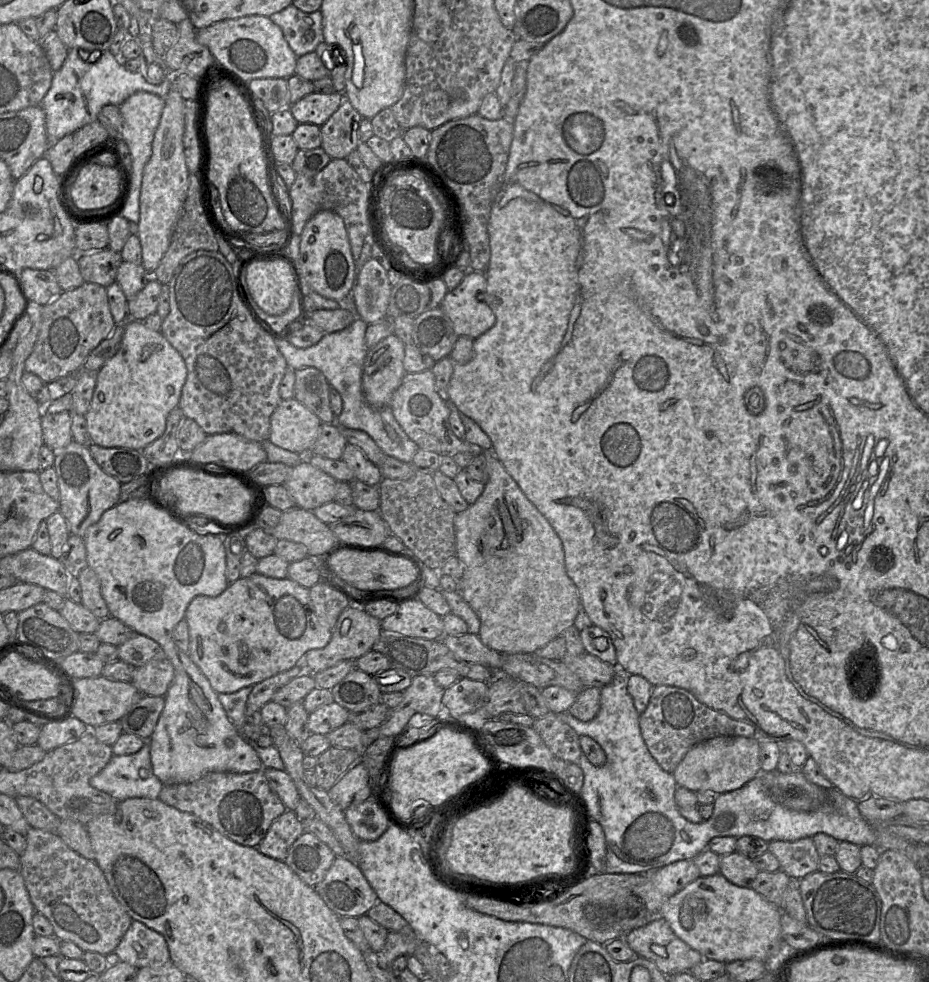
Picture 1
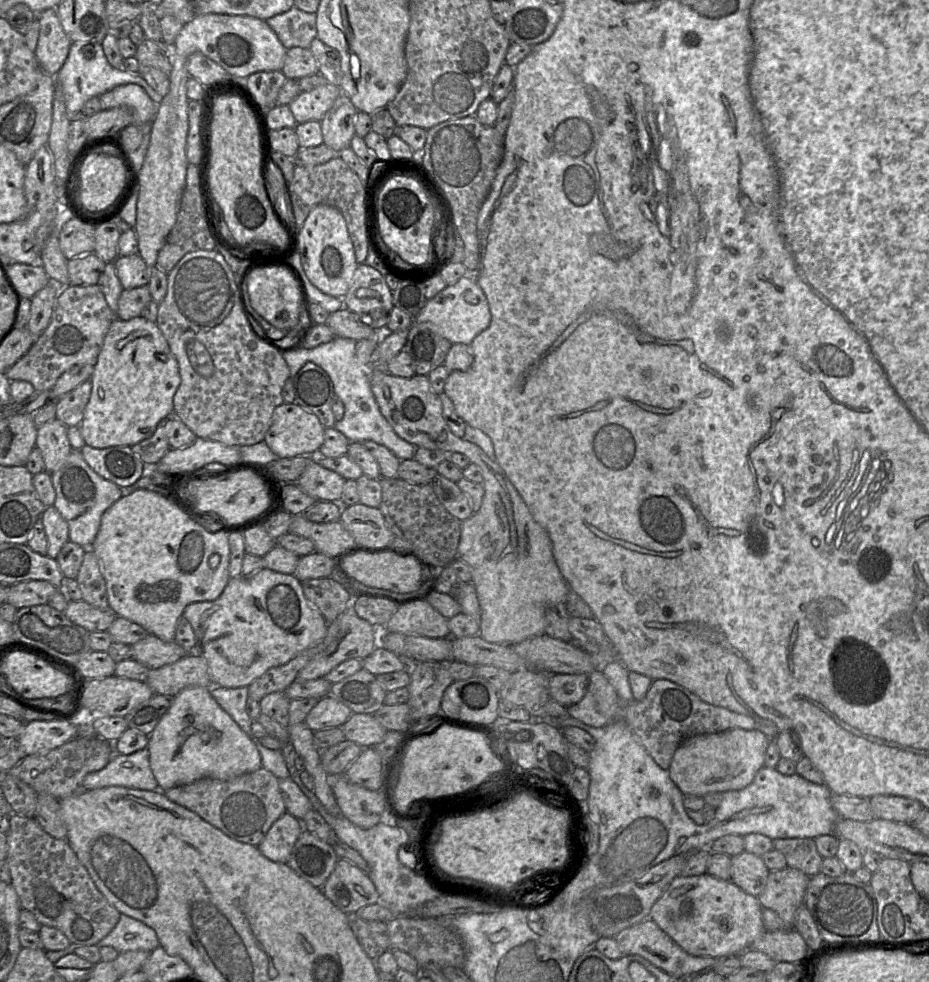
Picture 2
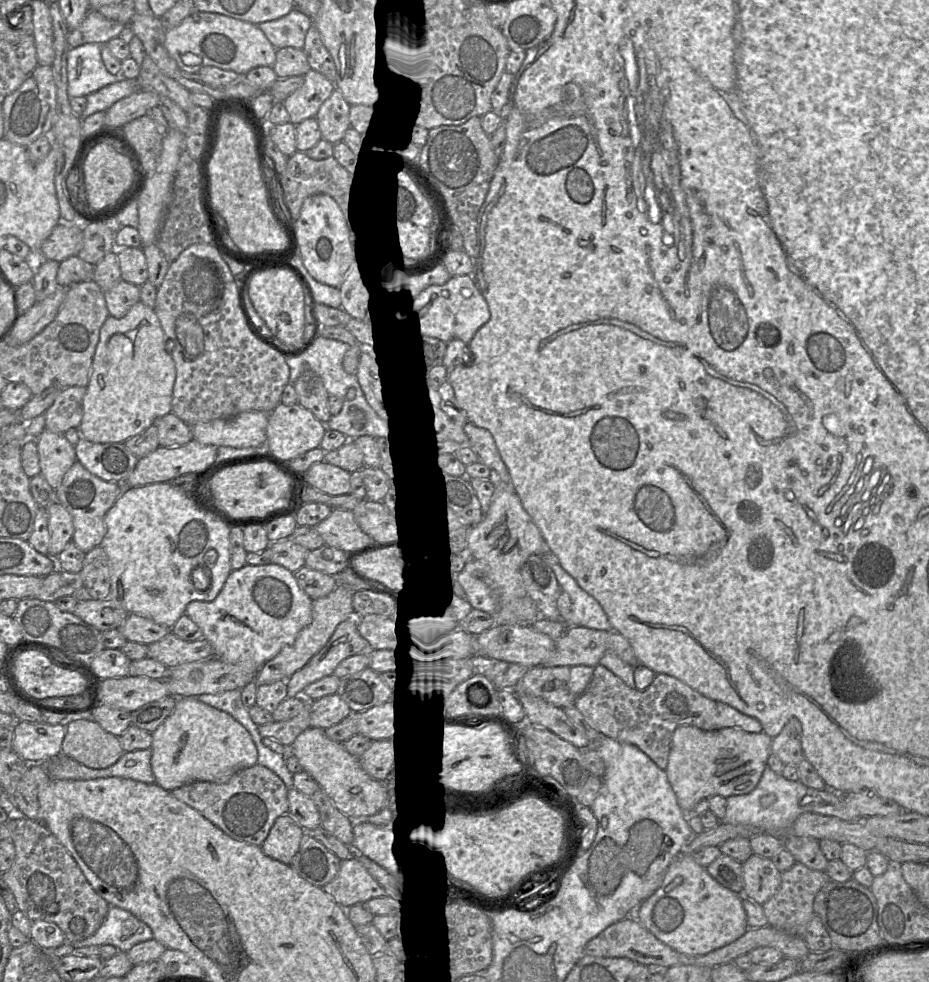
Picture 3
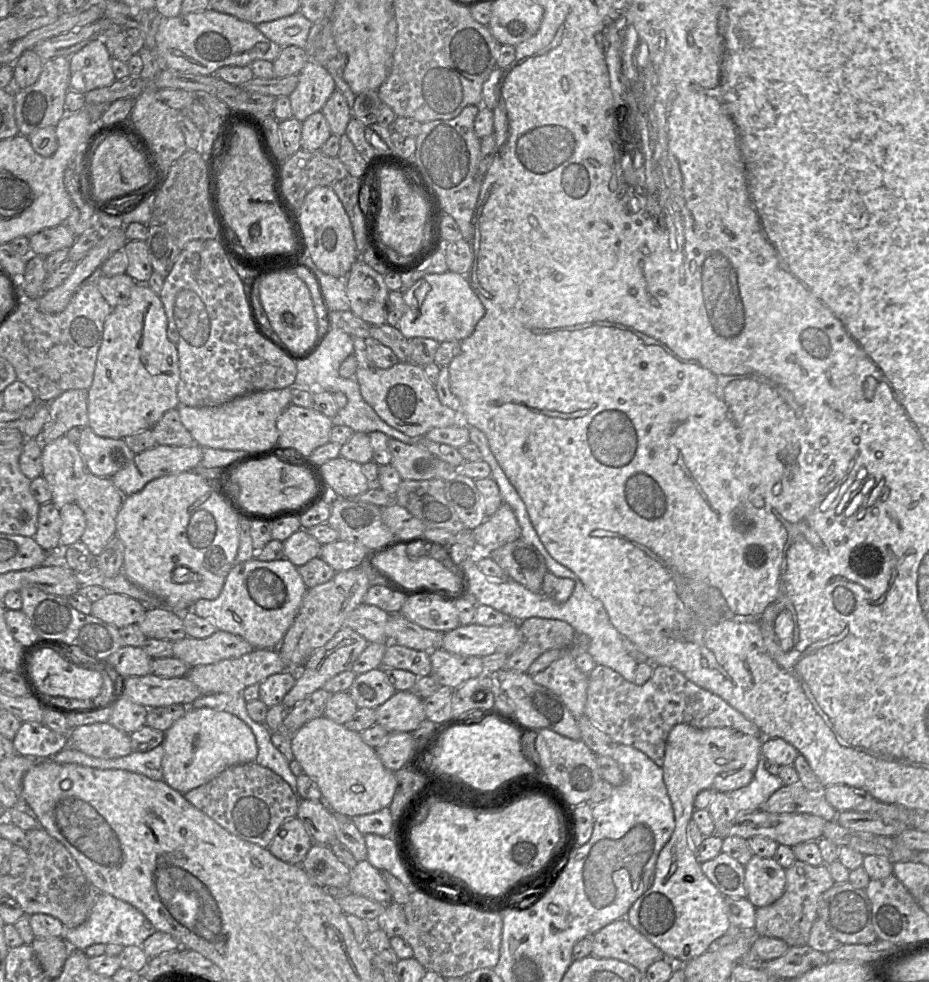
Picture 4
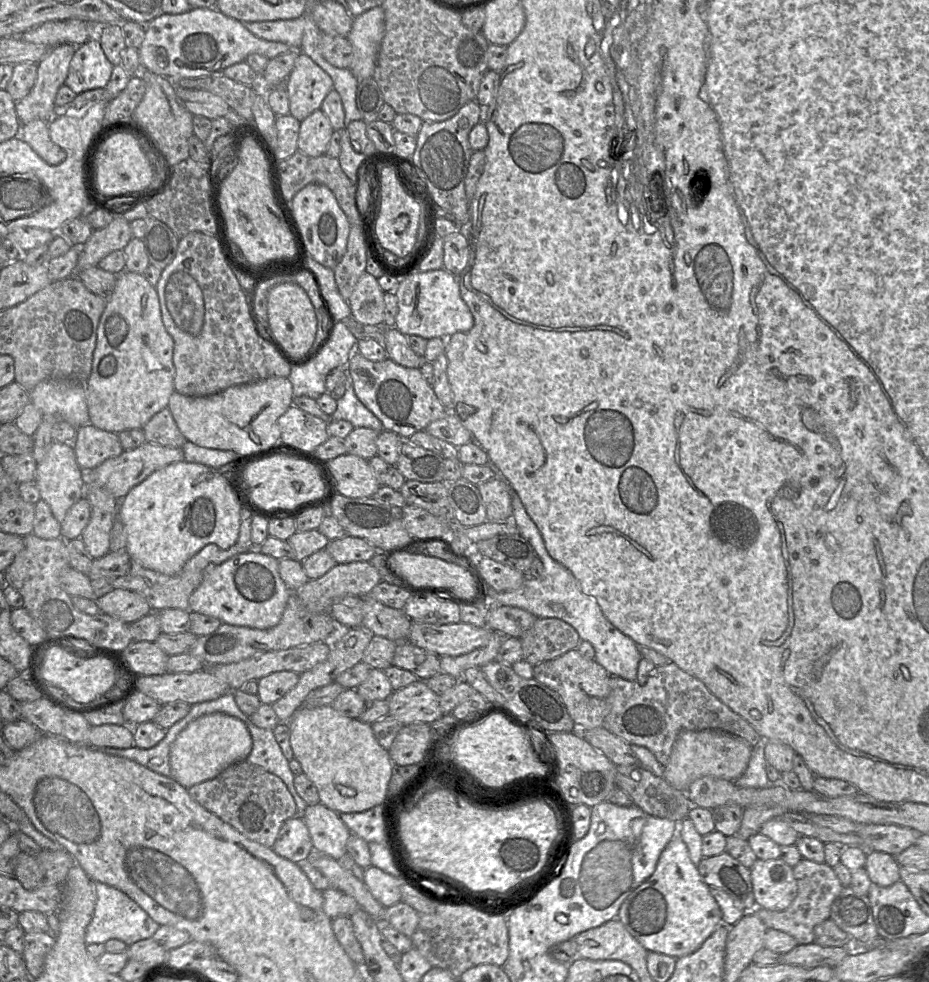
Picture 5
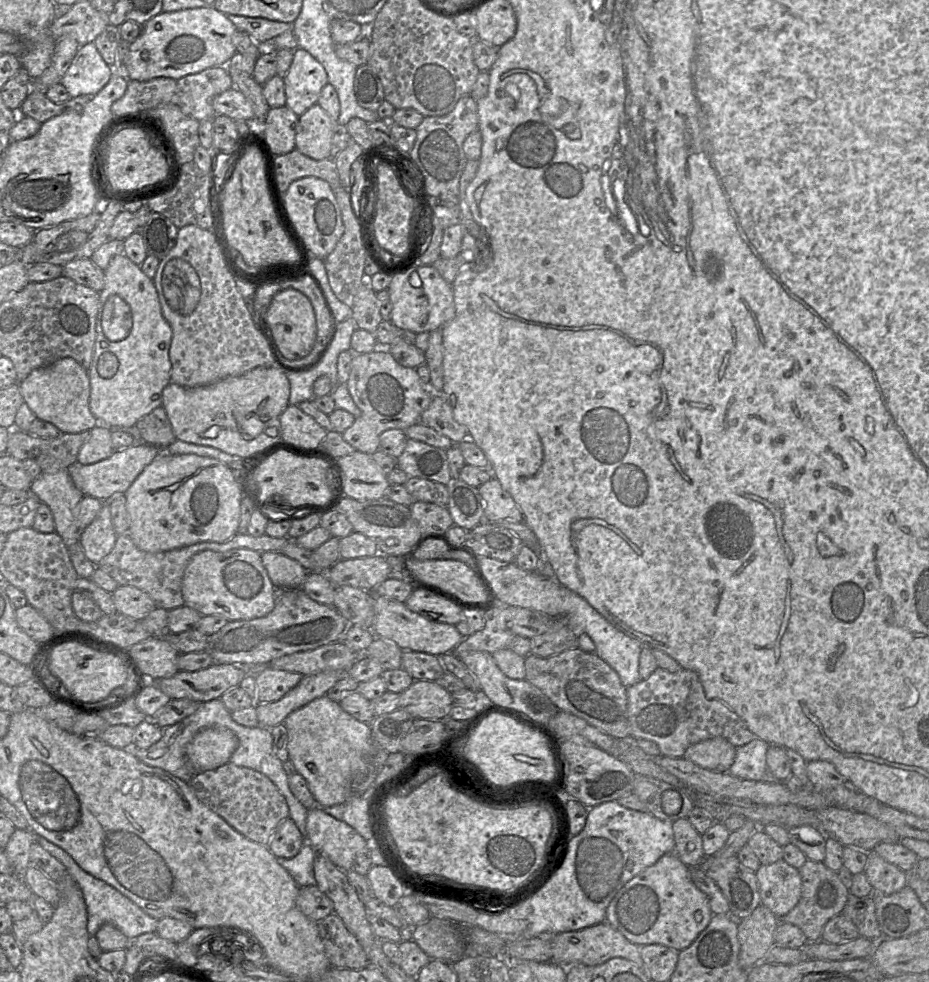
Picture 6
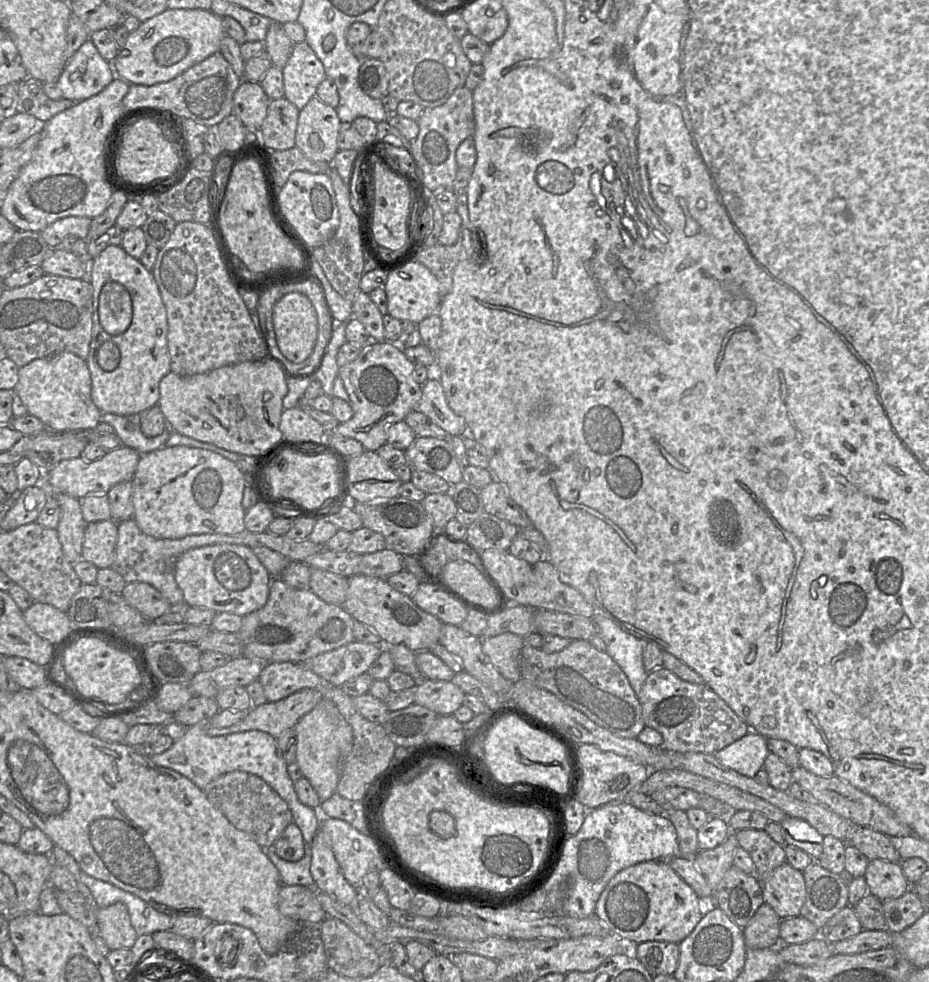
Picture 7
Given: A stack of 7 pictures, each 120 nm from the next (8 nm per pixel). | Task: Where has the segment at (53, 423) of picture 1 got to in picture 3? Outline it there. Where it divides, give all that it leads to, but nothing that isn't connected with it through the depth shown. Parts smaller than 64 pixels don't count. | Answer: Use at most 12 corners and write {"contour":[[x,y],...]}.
{"contour":[[63,434],[37,437],[40,475],[54,489],[77,461]]}

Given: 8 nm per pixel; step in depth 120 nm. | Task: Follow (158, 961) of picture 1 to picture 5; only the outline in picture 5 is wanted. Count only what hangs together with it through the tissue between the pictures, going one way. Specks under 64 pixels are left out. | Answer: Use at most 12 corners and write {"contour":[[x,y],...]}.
{"contour":[[94,882],[86,944],[151,938],[160,925],[121,890]]}

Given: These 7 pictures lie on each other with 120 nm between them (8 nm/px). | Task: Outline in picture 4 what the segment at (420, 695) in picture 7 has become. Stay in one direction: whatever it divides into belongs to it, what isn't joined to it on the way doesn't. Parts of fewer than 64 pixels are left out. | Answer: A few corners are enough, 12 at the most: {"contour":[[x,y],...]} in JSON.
{"contour":[[396,691],[375,710],[389,733],[412,732],[427,719],[423,699]]}

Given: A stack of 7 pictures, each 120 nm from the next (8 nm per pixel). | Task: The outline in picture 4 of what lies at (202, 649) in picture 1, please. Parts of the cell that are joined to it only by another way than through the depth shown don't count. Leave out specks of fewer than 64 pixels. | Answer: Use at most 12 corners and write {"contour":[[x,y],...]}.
{"contour":[[288,559],[232,567],[187,611],[276,648],[306,591]]}

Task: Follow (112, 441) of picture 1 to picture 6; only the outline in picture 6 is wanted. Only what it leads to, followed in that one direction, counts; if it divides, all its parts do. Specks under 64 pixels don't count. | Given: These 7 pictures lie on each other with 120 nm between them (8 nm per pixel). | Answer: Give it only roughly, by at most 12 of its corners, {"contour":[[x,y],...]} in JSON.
{"contour":[[125,254],[104,270],[89,408],[110,429],[162,405],[172,329]]}

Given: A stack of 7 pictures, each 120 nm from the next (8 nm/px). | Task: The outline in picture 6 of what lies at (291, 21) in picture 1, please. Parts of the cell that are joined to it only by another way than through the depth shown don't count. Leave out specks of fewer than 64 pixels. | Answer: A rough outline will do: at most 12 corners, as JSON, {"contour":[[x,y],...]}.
{"contour":[[226,15],[237,30],[267,44],[293,23]]}

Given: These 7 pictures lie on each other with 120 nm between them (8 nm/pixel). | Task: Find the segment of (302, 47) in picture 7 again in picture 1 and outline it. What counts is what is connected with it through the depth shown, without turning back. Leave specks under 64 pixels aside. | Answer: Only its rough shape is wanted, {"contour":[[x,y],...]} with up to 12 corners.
{"contour":[[313,92],[292,104],[298,124],[321,127],[346,100]]}

